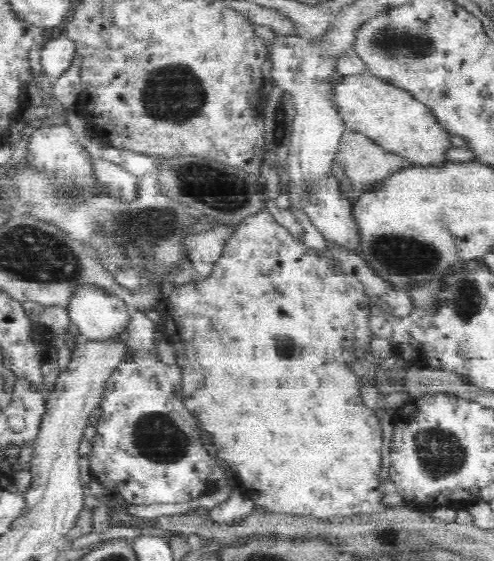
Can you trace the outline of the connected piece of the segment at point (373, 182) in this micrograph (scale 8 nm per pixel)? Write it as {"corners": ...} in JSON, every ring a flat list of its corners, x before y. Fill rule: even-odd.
{"corners":[[347,126,342,135,338,153,336,153,336,162,342,166,340,169,348,176,353,184,353,189,360,196,377,192,378,187,384,184,386,179,410,167,408,162,401,156,383,149,372,138,358,131,350,130]]}

